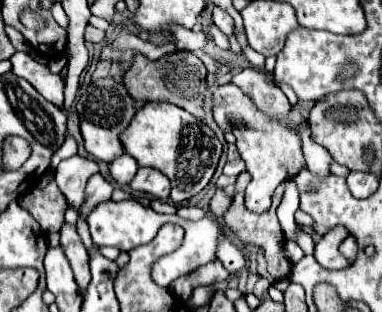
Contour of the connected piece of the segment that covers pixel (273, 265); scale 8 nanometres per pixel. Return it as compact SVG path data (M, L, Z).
M245 171L238 176L236 180L236 186L234 186L234 198L232 198L232 204L230 208L226 210L224 214L224 222L226 226L244 242L244 244L254 244L254 246L260 246L264 250L264 256L266 256L266 262L268 262L268 272L272 274L274 280L280 280L280 278L286 278L288 272L290 272L290 262L286 260L284 256L284 236L282 236L282 230L280 230L280 224L278 224L277 208L283 198L286 182L283 182L276 189L272 197L272 206L270 210L264 212L264 214L254 214L246 209L244 204L244 195L247 185L250 183L251 176Z

